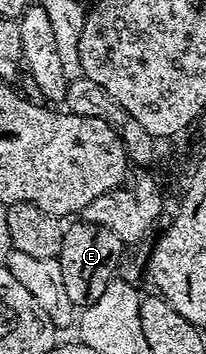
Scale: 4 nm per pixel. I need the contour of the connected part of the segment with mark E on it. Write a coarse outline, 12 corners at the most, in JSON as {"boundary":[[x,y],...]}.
{"boundary":[[106,226],[65,227],[58,259],[73,309],[96,302],[126,245]]}

